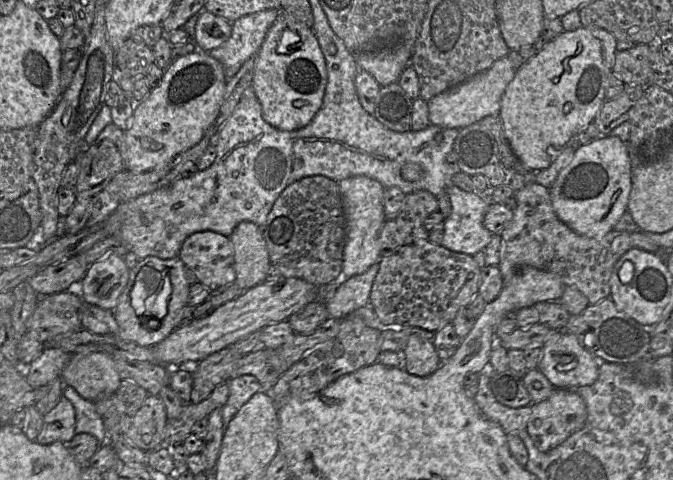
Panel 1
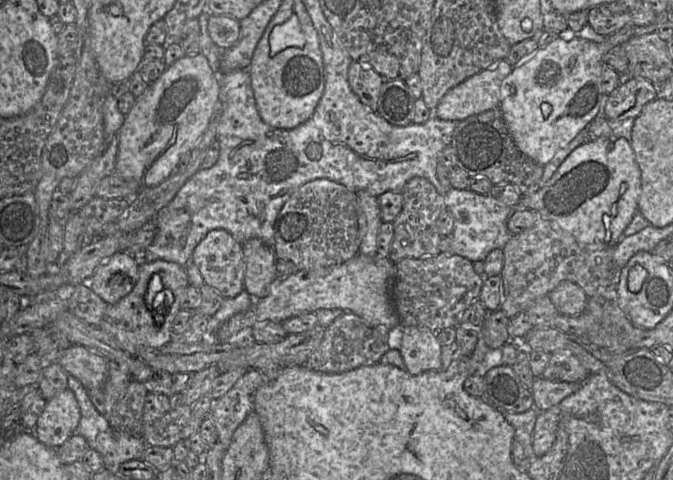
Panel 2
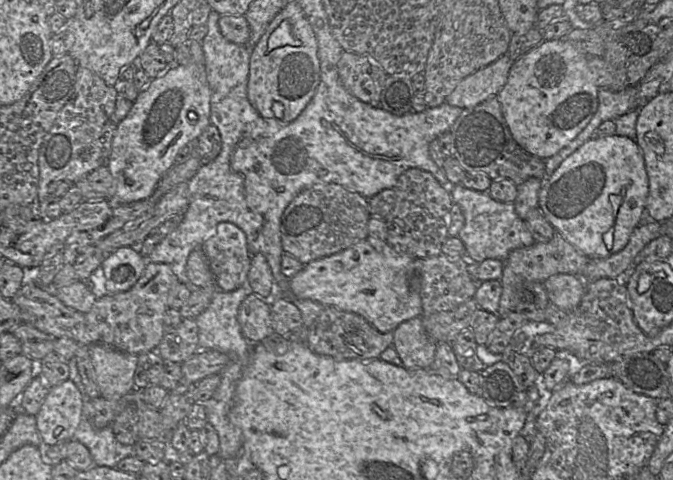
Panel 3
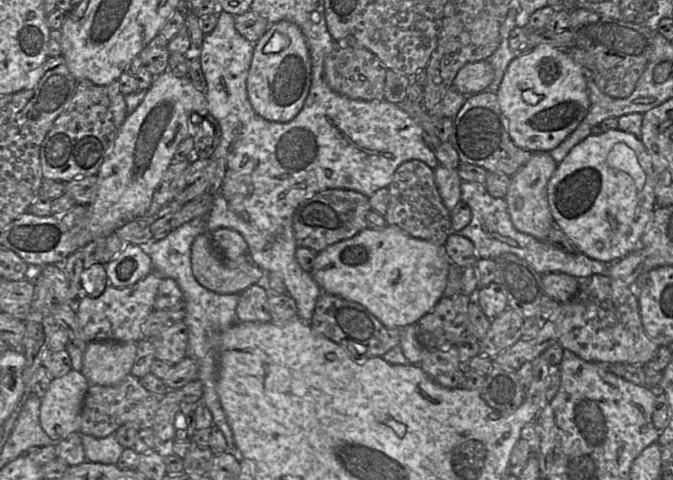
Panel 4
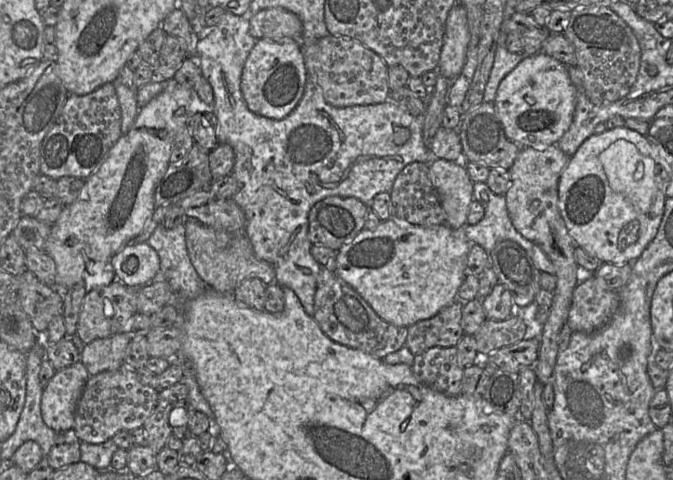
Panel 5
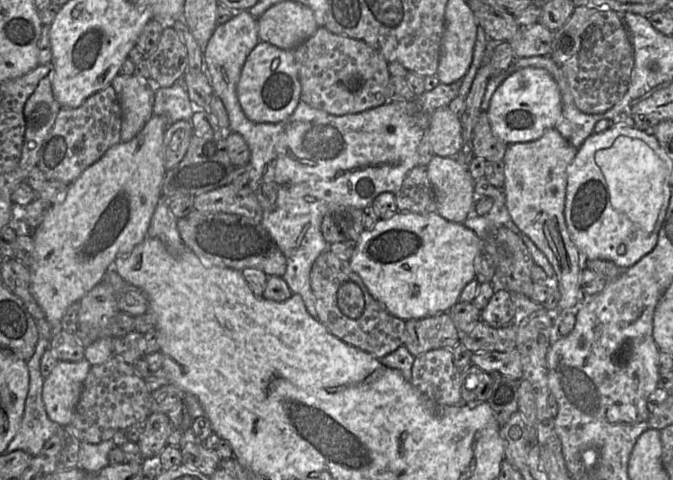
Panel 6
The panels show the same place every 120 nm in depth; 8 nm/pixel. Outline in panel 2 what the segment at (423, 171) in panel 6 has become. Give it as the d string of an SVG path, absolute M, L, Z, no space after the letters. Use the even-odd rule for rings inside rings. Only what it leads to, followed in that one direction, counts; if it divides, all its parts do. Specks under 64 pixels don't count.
M415 176L409 179L401 191L403 206L392 223L394 236L390 246L389 258L397 263L404 258L422 258L440 253L442 236L438 233L436 221L446 209L444 196L440 195L434 185L426 178Z

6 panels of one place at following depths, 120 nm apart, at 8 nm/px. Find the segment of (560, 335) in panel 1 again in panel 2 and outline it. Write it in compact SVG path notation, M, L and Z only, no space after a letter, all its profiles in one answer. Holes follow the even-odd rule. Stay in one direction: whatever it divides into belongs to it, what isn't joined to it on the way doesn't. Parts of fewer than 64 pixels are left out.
M553 352L541 377L552 382L583 383L590 374L572 353Z

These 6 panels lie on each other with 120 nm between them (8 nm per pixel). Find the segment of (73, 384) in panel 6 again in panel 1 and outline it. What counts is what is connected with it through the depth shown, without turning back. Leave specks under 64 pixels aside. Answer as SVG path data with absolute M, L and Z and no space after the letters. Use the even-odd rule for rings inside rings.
M64 396L43 416L43 424L35 441L41 445L54 442L67 443L75 435L75 409Z

